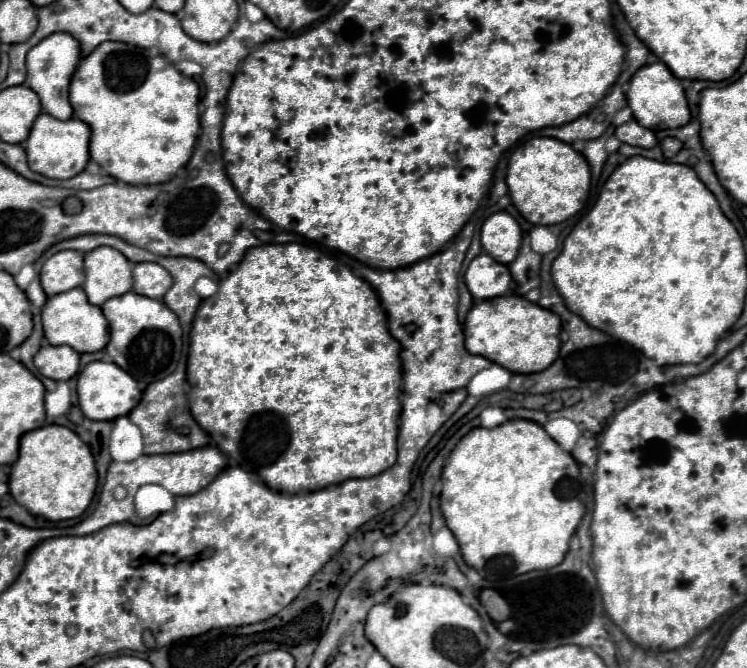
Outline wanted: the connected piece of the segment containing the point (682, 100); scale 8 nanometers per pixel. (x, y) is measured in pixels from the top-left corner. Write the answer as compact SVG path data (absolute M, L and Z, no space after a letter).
M656 61L652 65L644 65L642 69L638 69L634 73L630 87L626 91L626 99L628 99L628 107L634 113L634 119L642 127L648 127L652 131L676 129L676 127L682 127L690 121L690 111L688 111L684 89L682 89L680 81L672 75L672 71L662 61Z

